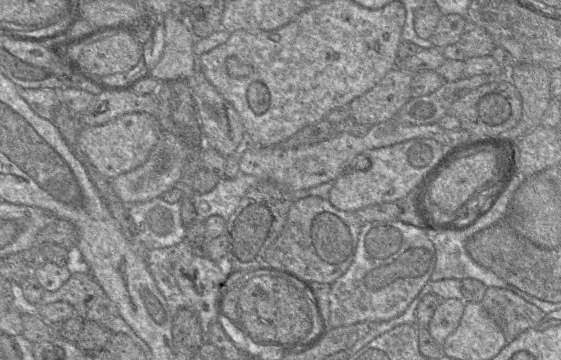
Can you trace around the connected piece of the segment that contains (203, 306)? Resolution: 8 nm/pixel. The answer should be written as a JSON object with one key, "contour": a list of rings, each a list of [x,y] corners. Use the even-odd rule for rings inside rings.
{"contour":[[[186,240],[174,246],[148,250],[146,263],[157,288],[167,302],[171,315],[175,316],[182,308],[194,311],[204,332],[205,342],[209,326],[217,321],[220,314],[216,298],[219,284],[227,269],[225,264],[194,255],[190,243]]]}

